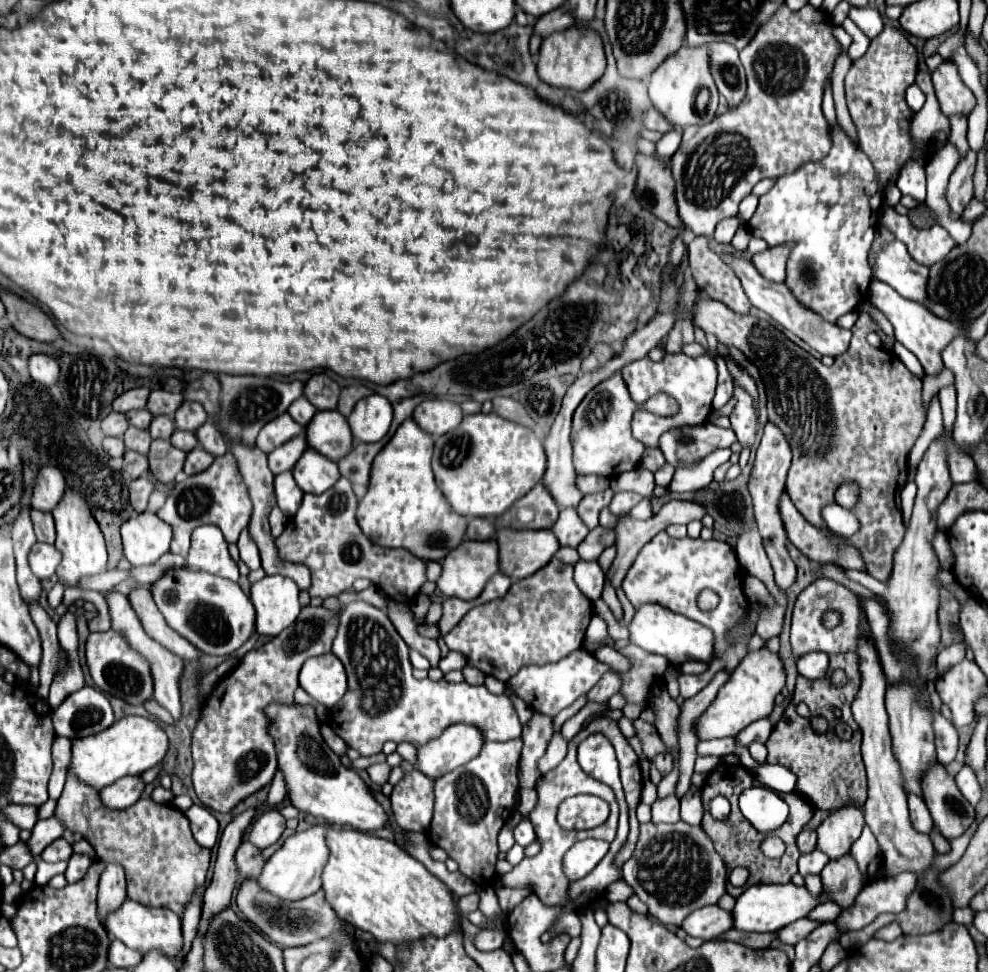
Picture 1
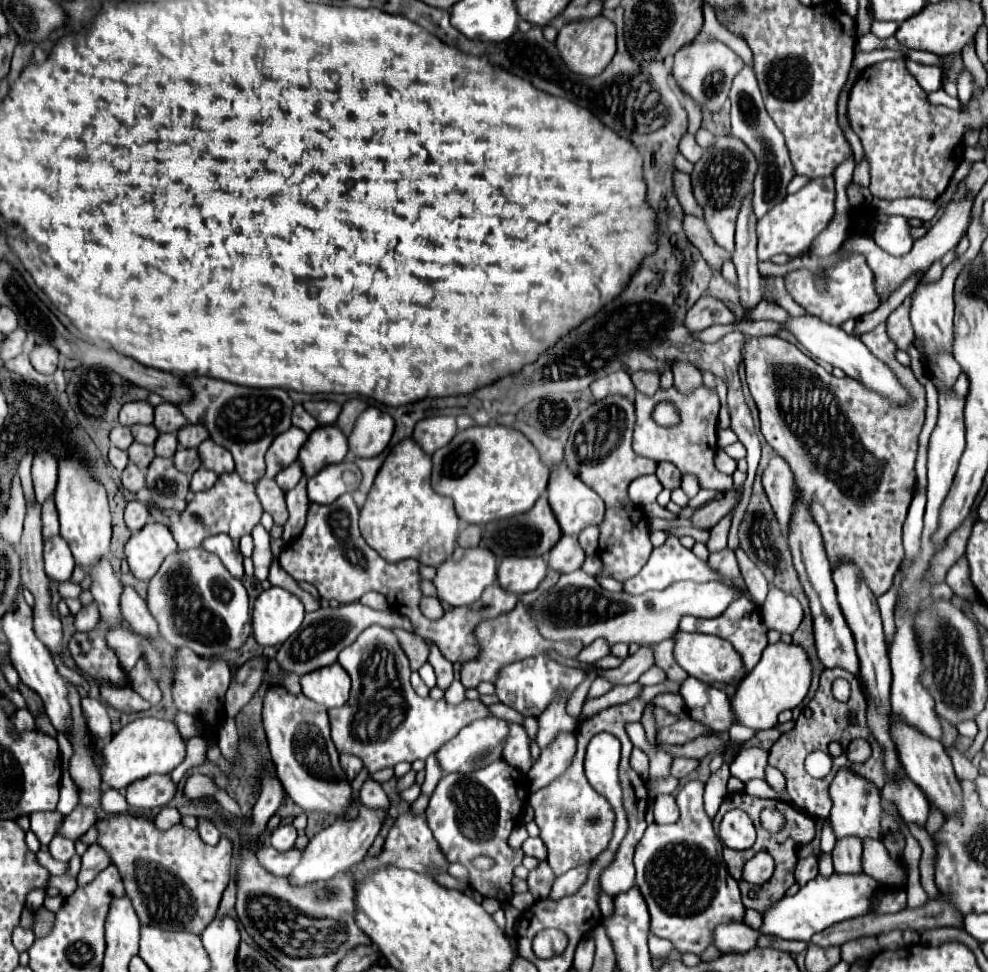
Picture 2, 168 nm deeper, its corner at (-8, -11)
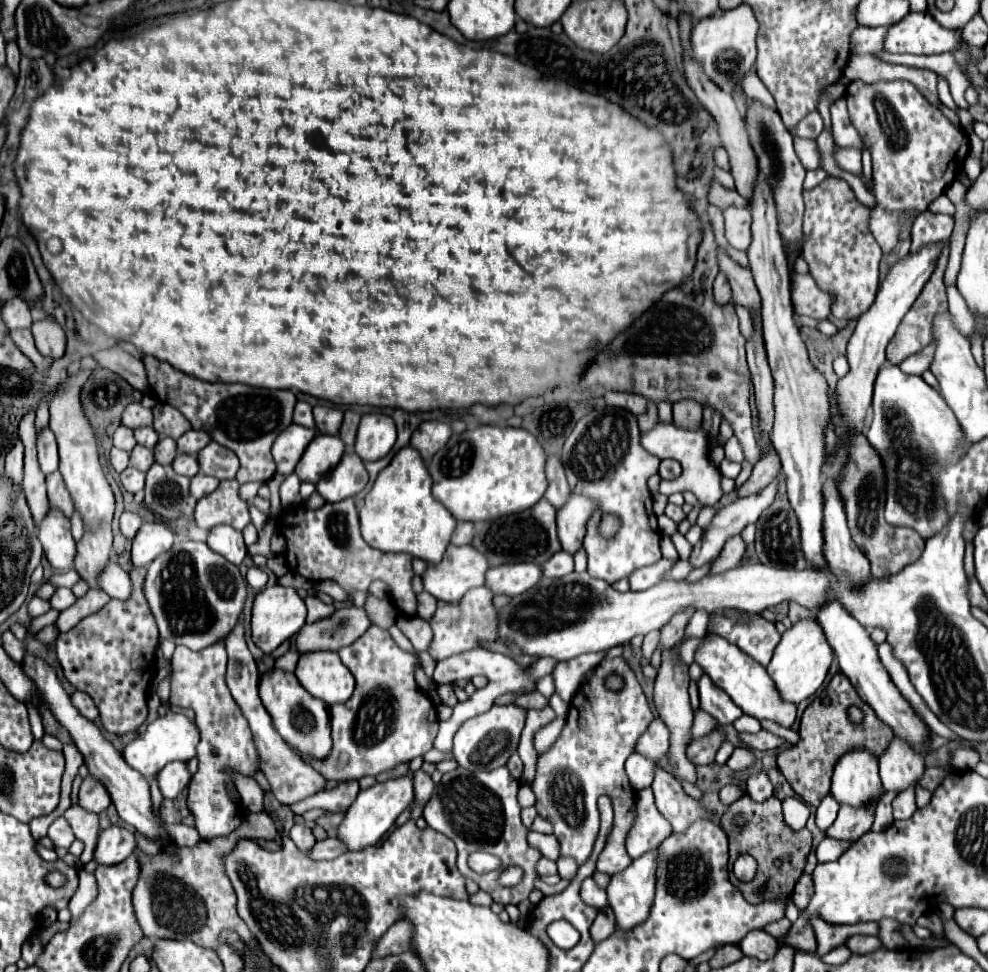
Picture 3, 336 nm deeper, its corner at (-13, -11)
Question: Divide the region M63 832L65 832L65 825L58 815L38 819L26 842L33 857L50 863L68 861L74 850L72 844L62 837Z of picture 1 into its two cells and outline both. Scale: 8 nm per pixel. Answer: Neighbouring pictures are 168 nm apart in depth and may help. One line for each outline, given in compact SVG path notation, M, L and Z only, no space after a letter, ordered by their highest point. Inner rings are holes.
M58 815L38 819L28 842L26 842L31 853L33 853L33 857L39 858L44 848L52 844L56 838L62 837L63 832L65 832L65 825L62 824Z
M59 837L44 848L39 858L45 860L45 862L57 863L59 861L68 861L73 853L72 844L69 844L65 838Z

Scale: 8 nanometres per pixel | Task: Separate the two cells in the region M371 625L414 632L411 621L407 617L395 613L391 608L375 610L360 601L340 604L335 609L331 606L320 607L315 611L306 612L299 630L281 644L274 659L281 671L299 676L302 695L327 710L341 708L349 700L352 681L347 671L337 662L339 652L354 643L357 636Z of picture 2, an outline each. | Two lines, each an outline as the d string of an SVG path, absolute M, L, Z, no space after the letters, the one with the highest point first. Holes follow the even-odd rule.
M363 602L340 604L337 608L320 607L312 612L306 612L305 618L299 630L282 643L275 655L275 661L281 671L298 675L299 678L306 673L321 670L323 667L333 666L337 662L339 652L357 639L366 627L371 625L381 625L392 630L403 629L414 632L414 627L410 620L403 615L392 611L375 610L371 606L364 605Z
M338 662L333 666L306 673L300 677L302 695L315 704L331 710L341 708L349 700L352 681Z

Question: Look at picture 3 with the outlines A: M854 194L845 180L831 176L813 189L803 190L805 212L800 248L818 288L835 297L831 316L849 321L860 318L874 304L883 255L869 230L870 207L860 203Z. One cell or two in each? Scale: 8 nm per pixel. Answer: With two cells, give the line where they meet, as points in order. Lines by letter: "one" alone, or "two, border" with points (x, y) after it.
A: one

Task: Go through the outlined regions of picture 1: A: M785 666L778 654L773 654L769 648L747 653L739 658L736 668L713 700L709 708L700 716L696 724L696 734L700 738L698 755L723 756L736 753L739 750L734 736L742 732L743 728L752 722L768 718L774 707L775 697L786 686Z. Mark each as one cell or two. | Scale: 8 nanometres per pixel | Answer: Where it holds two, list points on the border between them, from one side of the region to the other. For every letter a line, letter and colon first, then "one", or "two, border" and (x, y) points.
A: two, border (733, 737), (725, 736), (700, 741)

